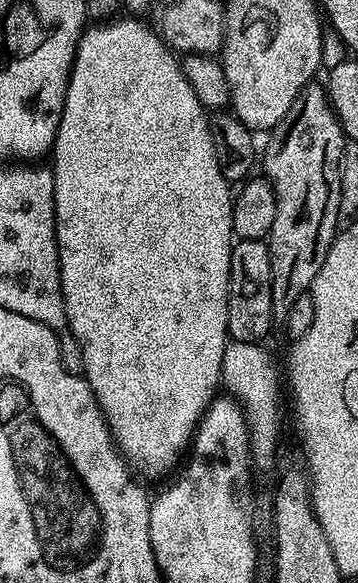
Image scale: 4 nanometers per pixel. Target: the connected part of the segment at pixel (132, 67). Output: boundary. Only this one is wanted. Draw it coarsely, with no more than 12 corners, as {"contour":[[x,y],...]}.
{"contour":[[146,22],[54,139],[66,326],[166,472],[222,378],[232,188]]}

